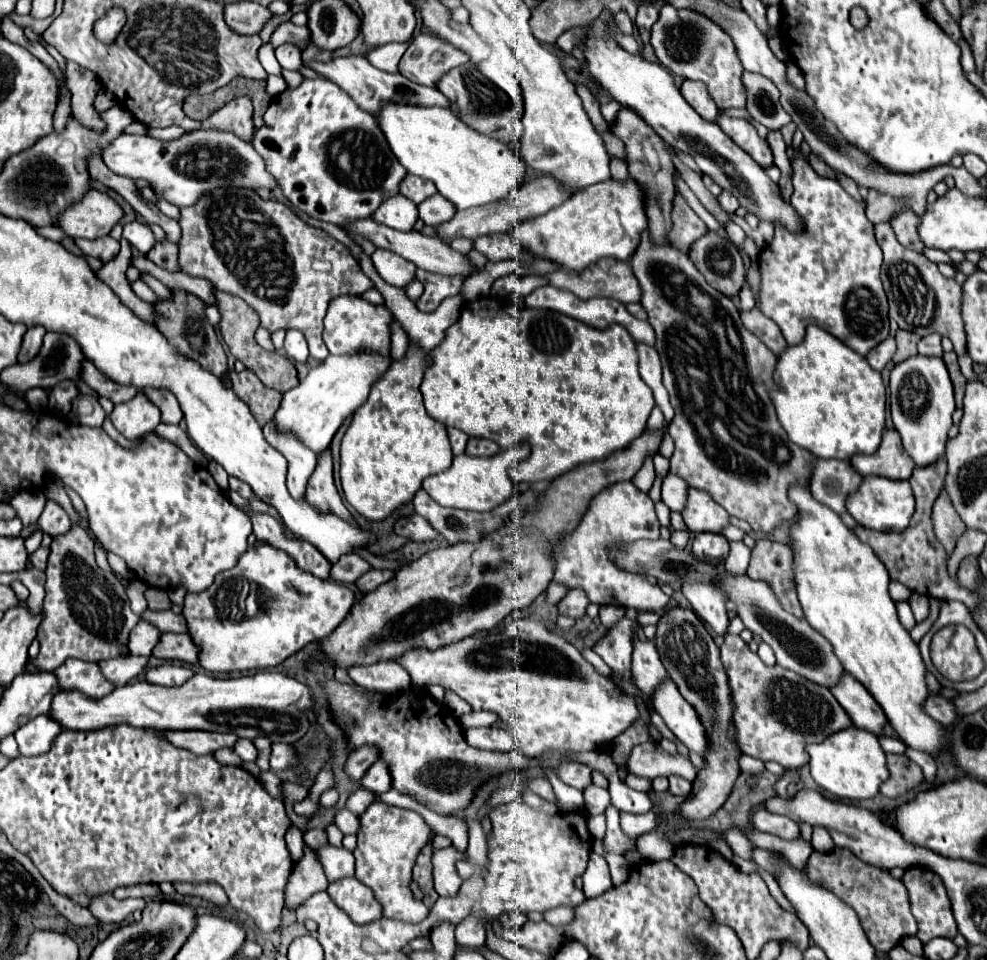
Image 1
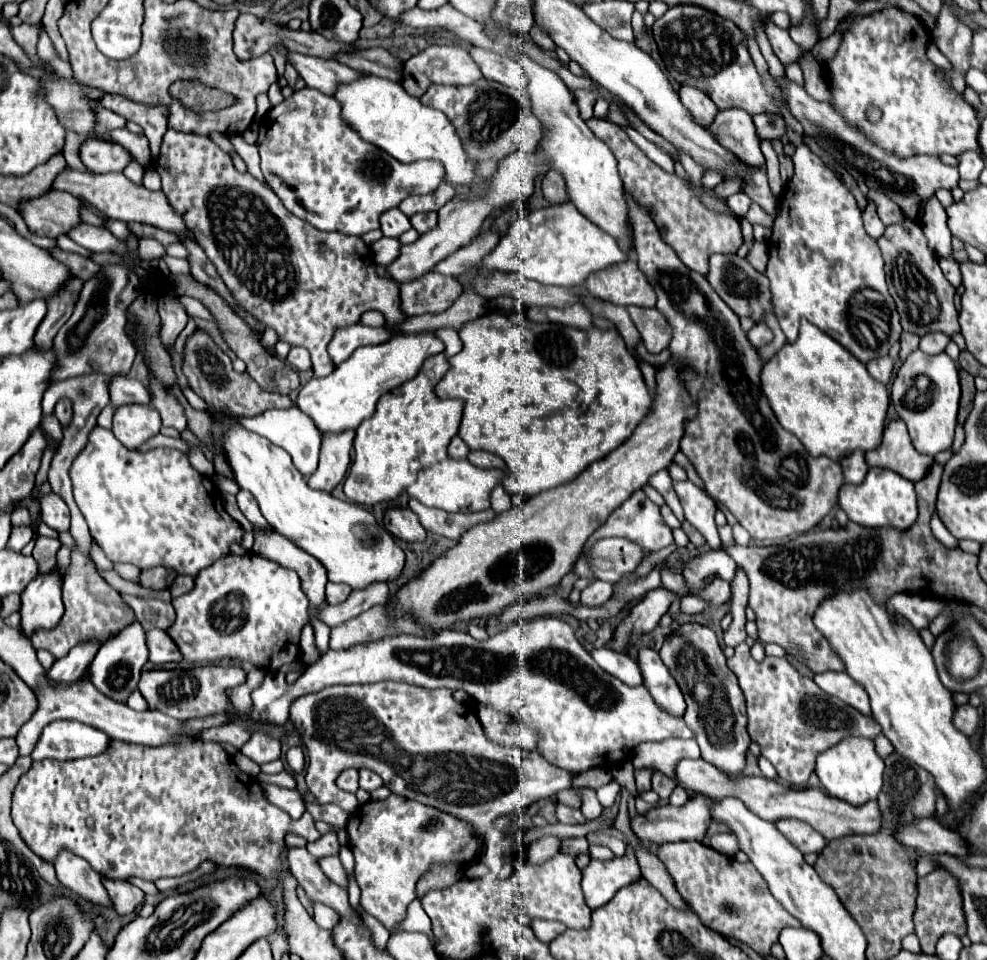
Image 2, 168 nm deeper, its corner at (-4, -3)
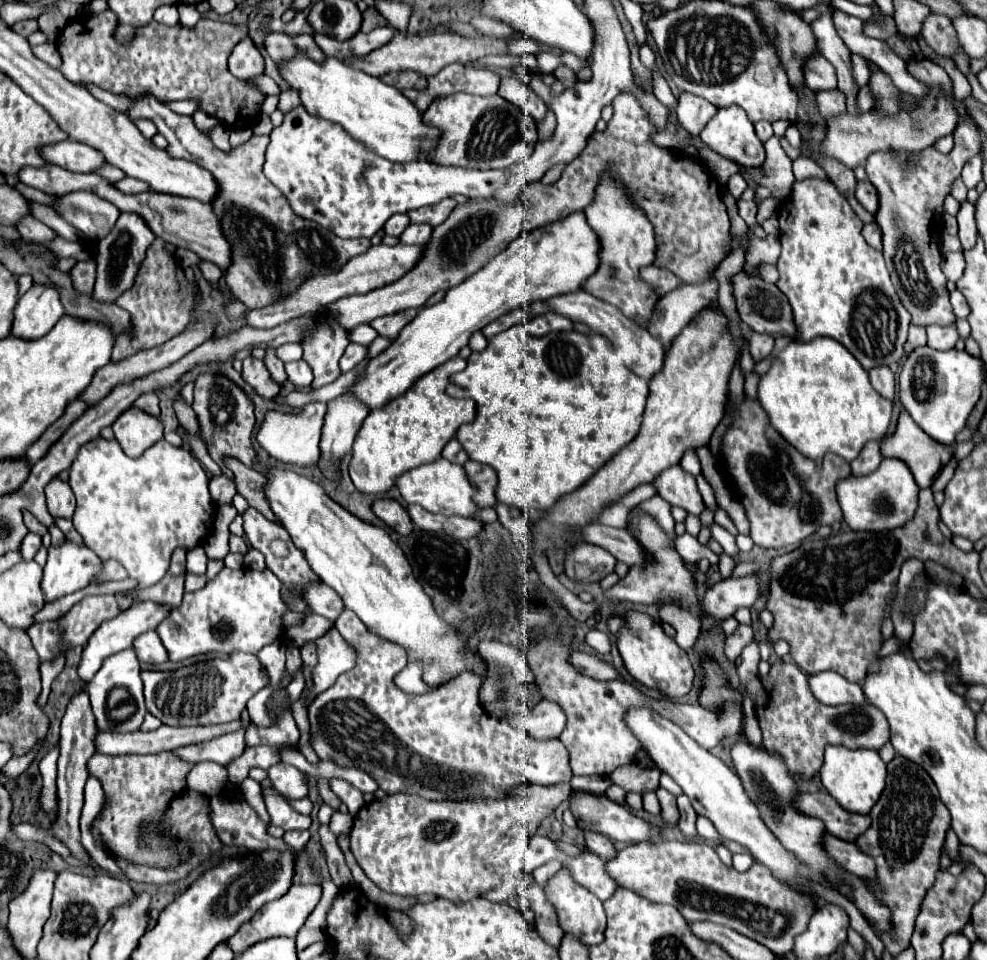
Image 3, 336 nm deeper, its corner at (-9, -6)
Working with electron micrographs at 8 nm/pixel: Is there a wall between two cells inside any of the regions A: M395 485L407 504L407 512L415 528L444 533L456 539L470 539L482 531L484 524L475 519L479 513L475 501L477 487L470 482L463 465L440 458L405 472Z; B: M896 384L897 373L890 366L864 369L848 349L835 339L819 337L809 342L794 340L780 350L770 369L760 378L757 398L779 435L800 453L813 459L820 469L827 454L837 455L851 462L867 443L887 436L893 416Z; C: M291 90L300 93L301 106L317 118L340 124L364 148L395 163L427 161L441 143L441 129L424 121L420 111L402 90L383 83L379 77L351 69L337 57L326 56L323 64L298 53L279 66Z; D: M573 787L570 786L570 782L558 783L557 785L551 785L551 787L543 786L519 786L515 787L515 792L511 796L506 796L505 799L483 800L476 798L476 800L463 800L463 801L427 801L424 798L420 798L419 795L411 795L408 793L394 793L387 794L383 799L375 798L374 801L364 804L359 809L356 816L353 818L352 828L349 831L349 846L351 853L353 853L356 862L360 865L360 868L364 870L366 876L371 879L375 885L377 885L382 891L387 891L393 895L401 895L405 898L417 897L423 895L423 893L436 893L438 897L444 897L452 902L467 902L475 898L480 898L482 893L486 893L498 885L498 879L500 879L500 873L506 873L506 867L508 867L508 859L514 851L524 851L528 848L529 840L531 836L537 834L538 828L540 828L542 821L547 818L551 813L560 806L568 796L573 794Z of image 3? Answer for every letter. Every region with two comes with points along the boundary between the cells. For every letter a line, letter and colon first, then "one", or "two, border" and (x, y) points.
A: two, border (407, 504), (419, 504), (425, 510), (445, 515), (471, 516), (474, 518)
B: two, border (867, 370), (871, 386), (893, 401)
C: one
D: one

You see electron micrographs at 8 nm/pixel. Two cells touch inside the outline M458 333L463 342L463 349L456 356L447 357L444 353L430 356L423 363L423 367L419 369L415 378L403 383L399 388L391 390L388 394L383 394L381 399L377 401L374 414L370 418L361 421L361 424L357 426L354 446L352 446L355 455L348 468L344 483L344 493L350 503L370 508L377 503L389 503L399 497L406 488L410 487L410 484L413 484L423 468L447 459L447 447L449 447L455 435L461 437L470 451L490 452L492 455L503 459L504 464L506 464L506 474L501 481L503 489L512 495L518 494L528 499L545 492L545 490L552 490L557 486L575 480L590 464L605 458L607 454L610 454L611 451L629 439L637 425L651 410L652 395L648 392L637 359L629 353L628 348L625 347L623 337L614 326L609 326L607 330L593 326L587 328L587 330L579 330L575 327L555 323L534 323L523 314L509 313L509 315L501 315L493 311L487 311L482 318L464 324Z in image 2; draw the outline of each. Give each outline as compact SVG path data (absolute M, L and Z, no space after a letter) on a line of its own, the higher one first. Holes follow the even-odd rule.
M487 311L482 318L464 324L458 333L463 342L463 349L456 356L450 357L451 368L435 385L434 391L440 399L464 400L462 419L458 429L459 437L461 437L464 444L467 444L470 451L490 452L492 455L499 456L500 459L504 460L506 474L501 483L505 492L510 492L512 495L518 494L528 499L545 492L545 490L552 490L557 486L575 480L590 464L605 458L607 454L610 454L611 451L629 439L637 425L651 410L652 395L648 392L637 359L629 353L628 348L625 347L623 337L614 326L609 326L607 330L593 326L587 328L587 330L579 330L575 327L555 323L534 323L523 314L509 313L509 315L501 315L493 311Z
M444 353L430 356L423 363L423 367L419 369L415 378L391 390L388 394L383 394L377 401L374 414L357 426L354 446L352 446L355 455L344 483L344 493L350 503L356 503L364 508L370 508L380 502L389 503L399 497L406 488L410 487L410 484L413 484L423 468L447 459L447 447L453 437L458 435L464 408L464 400L440 399L434 391L435 385L451 368L449 359L450 357Z

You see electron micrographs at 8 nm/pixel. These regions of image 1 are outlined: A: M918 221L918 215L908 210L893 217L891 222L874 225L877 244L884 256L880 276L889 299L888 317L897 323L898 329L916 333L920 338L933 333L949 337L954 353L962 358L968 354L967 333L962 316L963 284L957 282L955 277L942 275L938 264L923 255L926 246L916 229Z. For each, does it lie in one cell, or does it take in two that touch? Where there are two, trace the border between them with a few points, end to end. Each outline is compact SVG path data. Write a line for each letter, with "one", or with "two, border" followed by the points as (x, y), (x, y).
A: two, border (890, 222), (896, 240), (907, 248), (922, 254)

